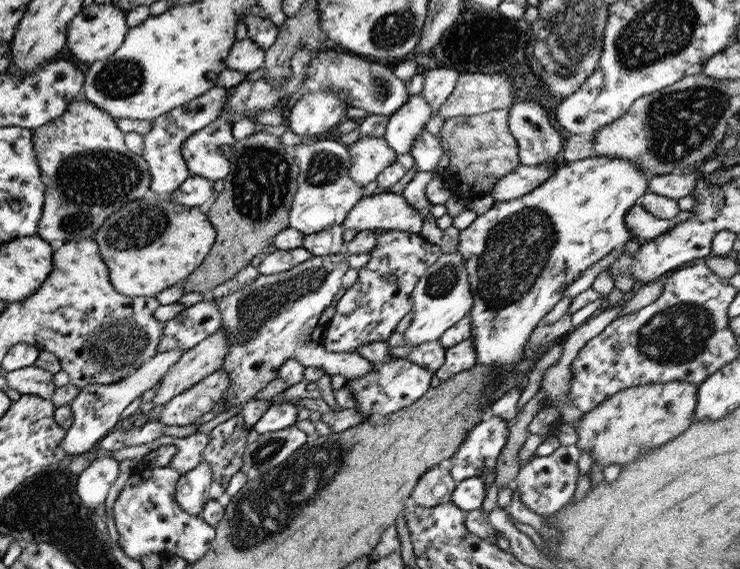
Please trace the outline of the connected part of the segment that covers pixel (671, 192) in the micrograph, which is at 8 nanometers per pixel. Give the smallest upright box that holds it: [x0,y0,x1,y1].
[650,173,698,201]

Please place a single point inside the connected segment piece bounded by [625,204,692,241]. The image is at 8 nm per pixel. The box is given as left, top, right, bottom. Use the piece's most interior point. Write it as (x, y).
(643, 226)

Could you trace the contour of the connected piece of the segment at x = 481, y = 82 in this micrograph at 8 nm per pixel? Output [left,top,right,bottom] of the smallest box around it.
[438,72,516,119]

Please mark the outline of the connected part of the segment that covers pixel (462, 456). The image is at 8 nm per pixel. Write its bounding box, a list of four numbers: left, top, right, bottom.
[449,415,509,483]

